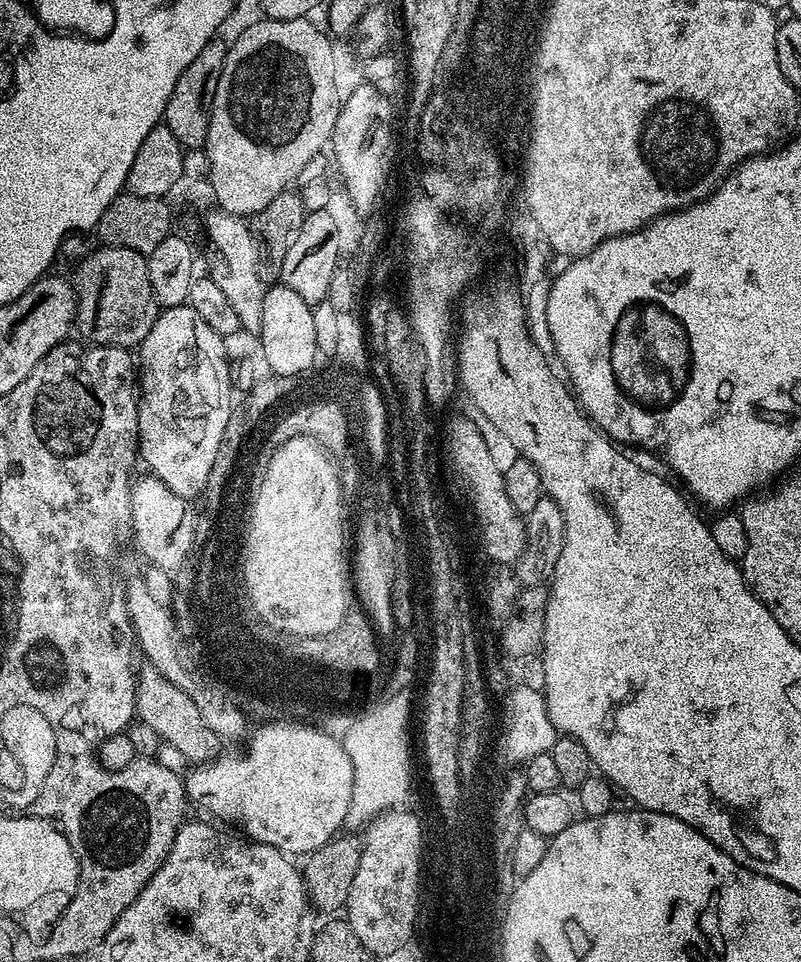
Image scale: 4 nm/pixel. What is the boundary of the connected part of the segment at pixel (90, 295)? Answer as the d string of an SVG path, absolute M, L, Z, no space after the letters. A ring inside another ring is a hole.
M96 246L70 276L76 292L74 332L81 341L109 344L112 348L135 349L150 334L158 315L154 290L150 286L148 257L143 252Z

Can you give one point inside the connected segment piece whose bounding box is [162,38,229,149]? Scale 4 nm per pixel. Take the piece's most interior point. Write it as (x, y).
(187, 114)

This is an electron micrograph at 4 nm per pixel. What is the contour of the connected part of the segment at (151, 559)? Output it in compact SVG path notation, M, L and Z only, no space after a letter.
M144 474L144 477L137 479L132 485L132 492L129 494L129 506L134 516L134 527L140 556L148 559L147 563L166 570L185 566L189 559L185 556L184 548L187 547L187 539L178 536L176 530L178 525L185 518L186 509L185 497L175 496L166 485L151 474Z

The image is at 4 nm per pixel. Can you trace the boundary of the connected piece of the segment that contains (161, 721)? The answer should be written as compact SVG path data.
M151 664L144 665L137 673L136 716L158 734L161 741L173 746L192 764L205 763L216 753L220 738L204 724L197 704L184 690L174 686Z

